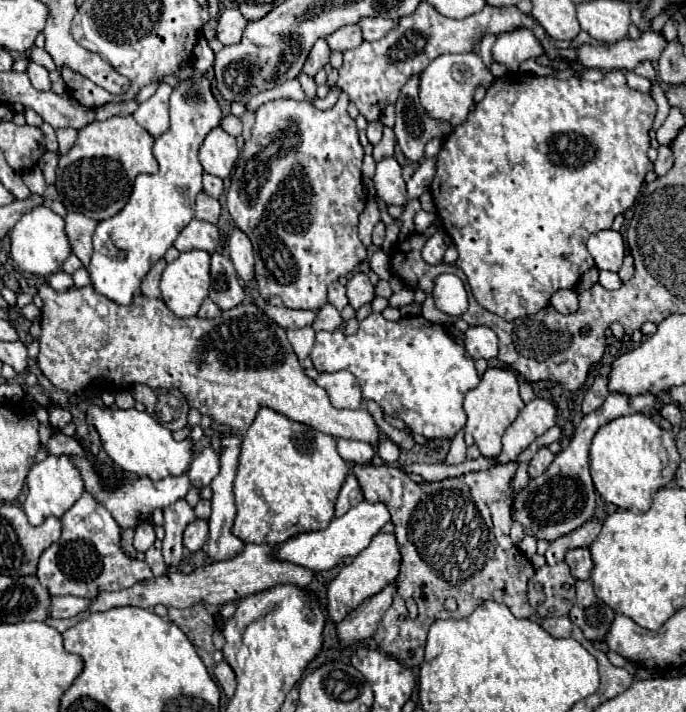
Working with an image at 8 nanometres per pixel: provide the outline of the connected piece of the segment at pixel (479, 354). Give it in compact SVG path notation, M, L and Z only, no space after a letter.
M473 326L465 332L465 356L471 360L491 360L497 356L497 334L487 326Z

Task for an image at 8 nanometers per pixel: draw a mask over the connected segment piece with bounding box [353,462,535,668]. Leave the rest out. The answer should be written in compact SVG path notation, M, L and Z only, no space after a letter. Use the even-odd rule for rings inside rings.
M507 462L503 466L495 466L485 472L471 472L463 474L457 478L445 478L439 482L423 482L417 484L413 482L401 468L395 466L375 466L375 464L365 464L365 466L355 466L353 472L363 488L365 500L367 502L383 502L389 508L391 522L395 524L395 538L397 546L401 552L401 570L399 576L395 578L395 594L393 594L393 604L385 612L383 620L379 622L375 642L381 652L391 654L395 660L401 660L407 668L421 666L423 664L423 652L425 652L425 638L427 630L435 620L445 620L445 618L467 618L479 604L485 600L495 600L505 604L515 618L533 618L535 610L527 602L527 580L535 574L535 568L531 566L529 558L515 548L515 544L509 538L509 528L513 524L511 518L511 478L515 476L517 464ZM411 510L413 510L413 536L409 536L409 524L411 524ZM447 596L453 596L457 600L457 610L455 612L445 612L443 600ZM413 598L417 604L417 618L409 618L407 610L407 600Z

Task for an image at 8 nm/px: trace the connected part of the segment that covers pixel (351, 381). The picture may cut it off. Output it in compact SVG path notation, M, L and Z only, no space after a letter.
M347 370L321 374L315 382L327 390L329 400L335 408L359 408L363 402L357 378Z

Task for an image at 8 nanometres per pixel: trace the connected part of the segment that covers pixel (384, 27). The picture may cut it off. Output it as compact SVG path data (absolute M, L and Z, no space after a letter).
M365 18L359 22L363 28L363 38L365 40L381 40L387 32L397 28L397 20L385 20L385 18Z

